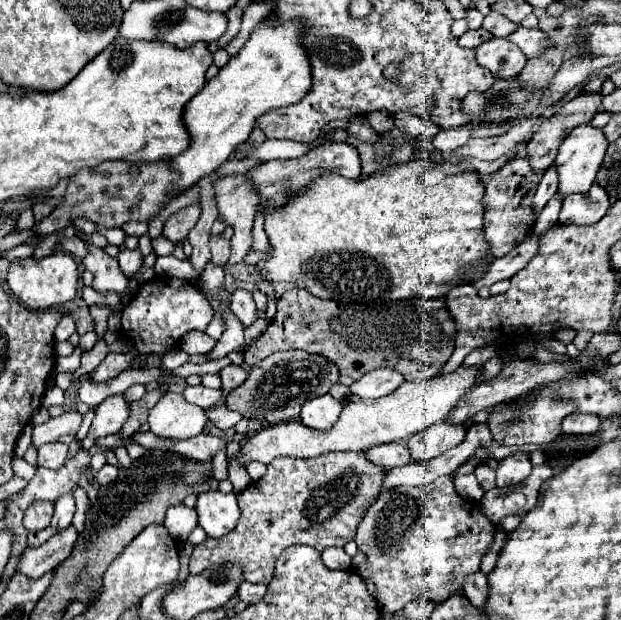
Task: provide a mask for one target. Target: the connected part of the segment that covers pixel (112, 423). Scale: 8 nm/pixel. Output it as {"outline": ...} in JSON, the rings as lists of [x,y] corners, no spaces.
{"outline":[[[112,396],[108,400],[104,400],[100,406],[96,406],[94,410],[96,410],[94,422],[90,426],[88,436],[82,440],[84,450],[94,448],[98,438],[104,438],[104,436],[118,432],[122,428],[122,424],[128,420],[130,404],[122,396]]]}

